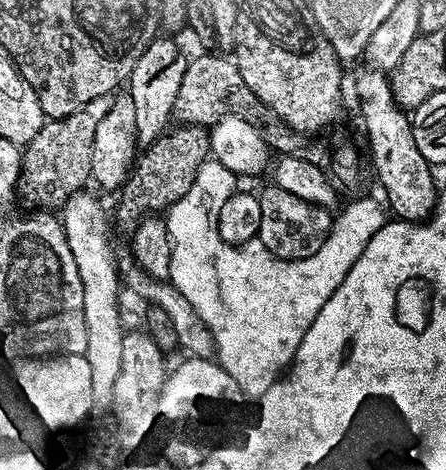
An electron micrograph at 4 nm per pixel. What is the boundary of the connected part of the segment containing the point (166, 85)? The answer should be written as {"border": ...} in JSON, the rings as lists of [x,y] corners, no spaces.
{"border":[[[157,36],[152,39],[127,79],[127,93],[131,96],[131,104],[135,106],[137,145],[141,148],[150,146],[170,125],[179,84],[183,82],[188,62],[188,57],[181,55],[181,50],[173,43],[176,41],[172,37],[161,37],[165,38]]]}

